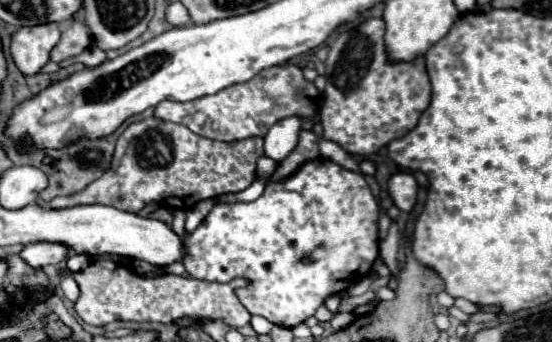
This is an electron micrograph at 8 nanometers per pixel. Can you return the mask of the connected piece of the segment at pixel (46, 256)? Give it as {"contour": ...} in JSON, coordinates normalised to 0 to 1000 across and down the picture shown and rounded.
{"contour":[[[56,711],[56,716],[45,716],[34,740],[34,751],[60,787],[82,781],[82,775],[103,775],[118,763],[121,746],[125,746],[125,728],[111,722],[107,711]]]}

